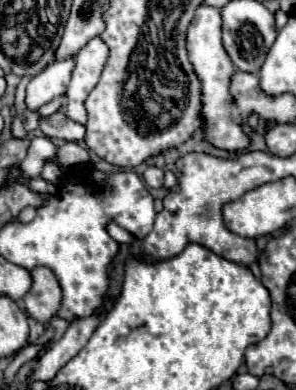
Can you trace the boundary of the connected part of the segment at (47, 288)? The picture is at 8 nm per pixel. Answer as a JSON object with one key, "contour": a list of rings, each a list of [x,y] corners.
{"contour":[[[47,266],[31,270],[33,286],[25,294],[25,310],[39,322],[47,322],[61,306],[61,284]]]}

